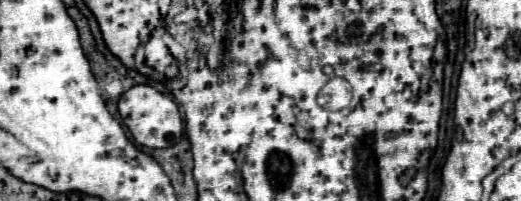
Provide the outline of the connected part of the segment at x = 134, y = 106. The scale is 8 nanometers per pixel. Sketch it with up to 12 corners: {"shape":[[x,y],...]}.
{"shape":[[132,86],[118,112],[148,148],[174,146],[182,118],[172,98]]}

